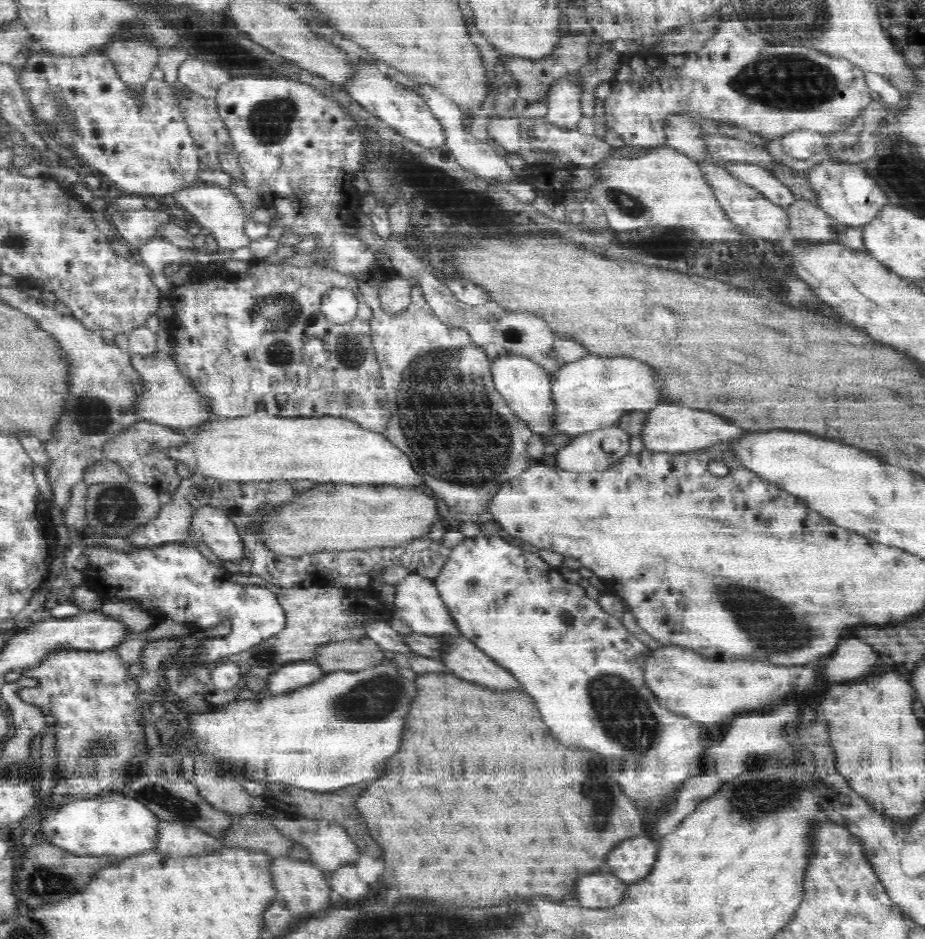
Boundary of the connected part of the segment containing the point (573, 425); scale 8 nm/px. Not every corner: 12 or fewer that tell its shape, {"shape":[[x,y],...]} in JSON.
{"shape":[[590,354],[552,374],[557,427],[577,436],[660,406],[648,362]]}

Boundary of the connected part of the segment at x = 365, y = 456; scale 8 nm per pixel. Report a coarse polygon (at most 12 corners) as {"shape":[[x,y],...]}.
{"shape":[[258,411],[171,457],[238,482],[425,482],[384,432]]}

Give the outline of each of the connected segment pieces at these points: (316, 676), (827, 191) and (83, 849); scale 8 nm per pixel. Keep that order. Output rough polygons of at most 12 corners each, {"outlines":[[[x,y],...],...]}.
{"outlines":[[[315,660],[290,662],[270,674],[270,695],[290,694],[321,681]],[[817,161],[809,174],[819,207],[864,228],[889,204],[855,163]],[[124,794],[46,810],[39,839],[74,854],[154,851],[162,820]]]}

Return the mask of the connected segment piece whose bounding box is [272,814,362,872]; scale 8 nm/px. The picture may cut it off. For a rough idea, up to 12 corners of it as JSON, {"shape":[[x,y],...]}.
{"shape":[[278,814],[282,835],[310,850],[320,869],[354,864],[362,852],[336,823]]}

